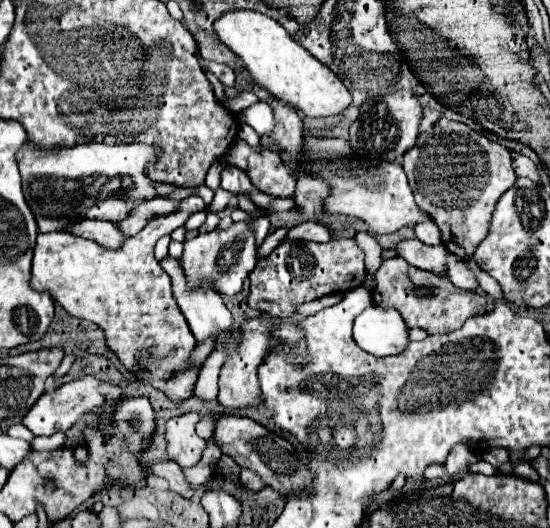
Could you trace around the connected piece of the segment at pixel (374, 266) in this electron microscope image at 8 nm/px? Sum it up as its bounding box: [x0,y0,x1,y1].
[355,233,381,273]

